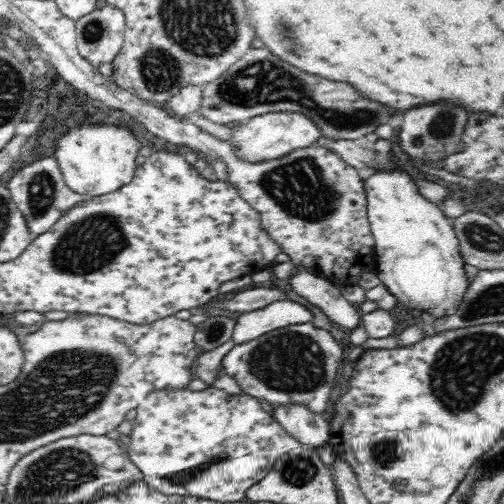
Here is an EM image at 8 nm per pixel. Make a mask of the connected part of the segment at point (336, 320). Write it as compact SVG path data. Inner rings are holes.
M299 267L298 272L288 280L292 291L320 308L335 326L347 332L360 327L362 312L344 299L338 285L311 274L303 267Z

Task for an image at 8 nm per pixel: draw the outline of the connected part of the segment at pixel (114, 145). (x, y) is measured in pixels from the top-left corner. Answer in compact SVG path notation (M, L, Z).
M83 124L63 135L55 148L66 185L86 198L102 196L122 188L134 178L141 143L130 129L116 124Z

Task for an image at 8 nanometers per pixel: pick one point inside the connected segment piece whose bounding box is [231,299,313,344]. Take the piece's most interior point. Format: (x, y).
(251, 325)

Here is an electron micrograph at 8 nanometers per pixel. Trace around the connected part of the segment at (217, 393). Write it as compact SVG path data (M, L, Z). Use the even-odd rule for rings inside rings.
M214 384L207 387L200 392L192 392L188 388L180 390L164 390L164 392L152 392L144 399L144 402L136 408L136 418L134 418L134 424L132 425L131 432L129 433L130 441L123 444L125 451L128 453L130 460L138 467L138 470L143 474L143 481L152 488L155 488L162 494L177 494L178 496L192 496L196 498L205 498L206 500L212 500L216 502L229 502L235 503L246 499L246 490L250 486L255 485L256 482L260 482L260 479L264 478L274 462L290 452L292 448L298 446L298 442L293 436L290 436L283 428L282 425L262 408L262 404L258 402L258 398L249 396L248 394L232 395L226 393L224 390L219 390Z

